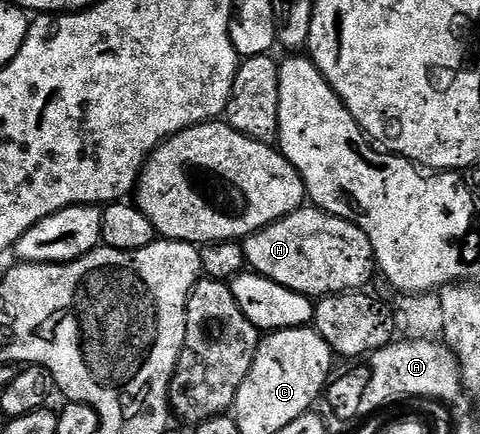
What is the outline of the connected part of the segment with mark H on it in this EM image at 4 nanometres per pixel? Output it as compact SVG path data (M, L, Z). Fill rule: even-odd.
M317 207L297 209L256 231L241 244L246 264L253 272L311 299L365 290L366 284L376 277L376 262L368 235L354 222L334 217Z

